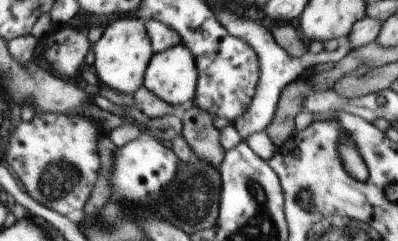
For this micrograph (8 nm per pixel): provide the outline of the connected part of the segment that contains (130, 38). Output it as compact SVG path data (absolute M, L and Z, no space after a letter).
M123 17L109 22L93 50L95 64L92 69L98 76L99 83L109 86L117 93L132 95L144 85L147 69L156 53L145 20L137 17Z

